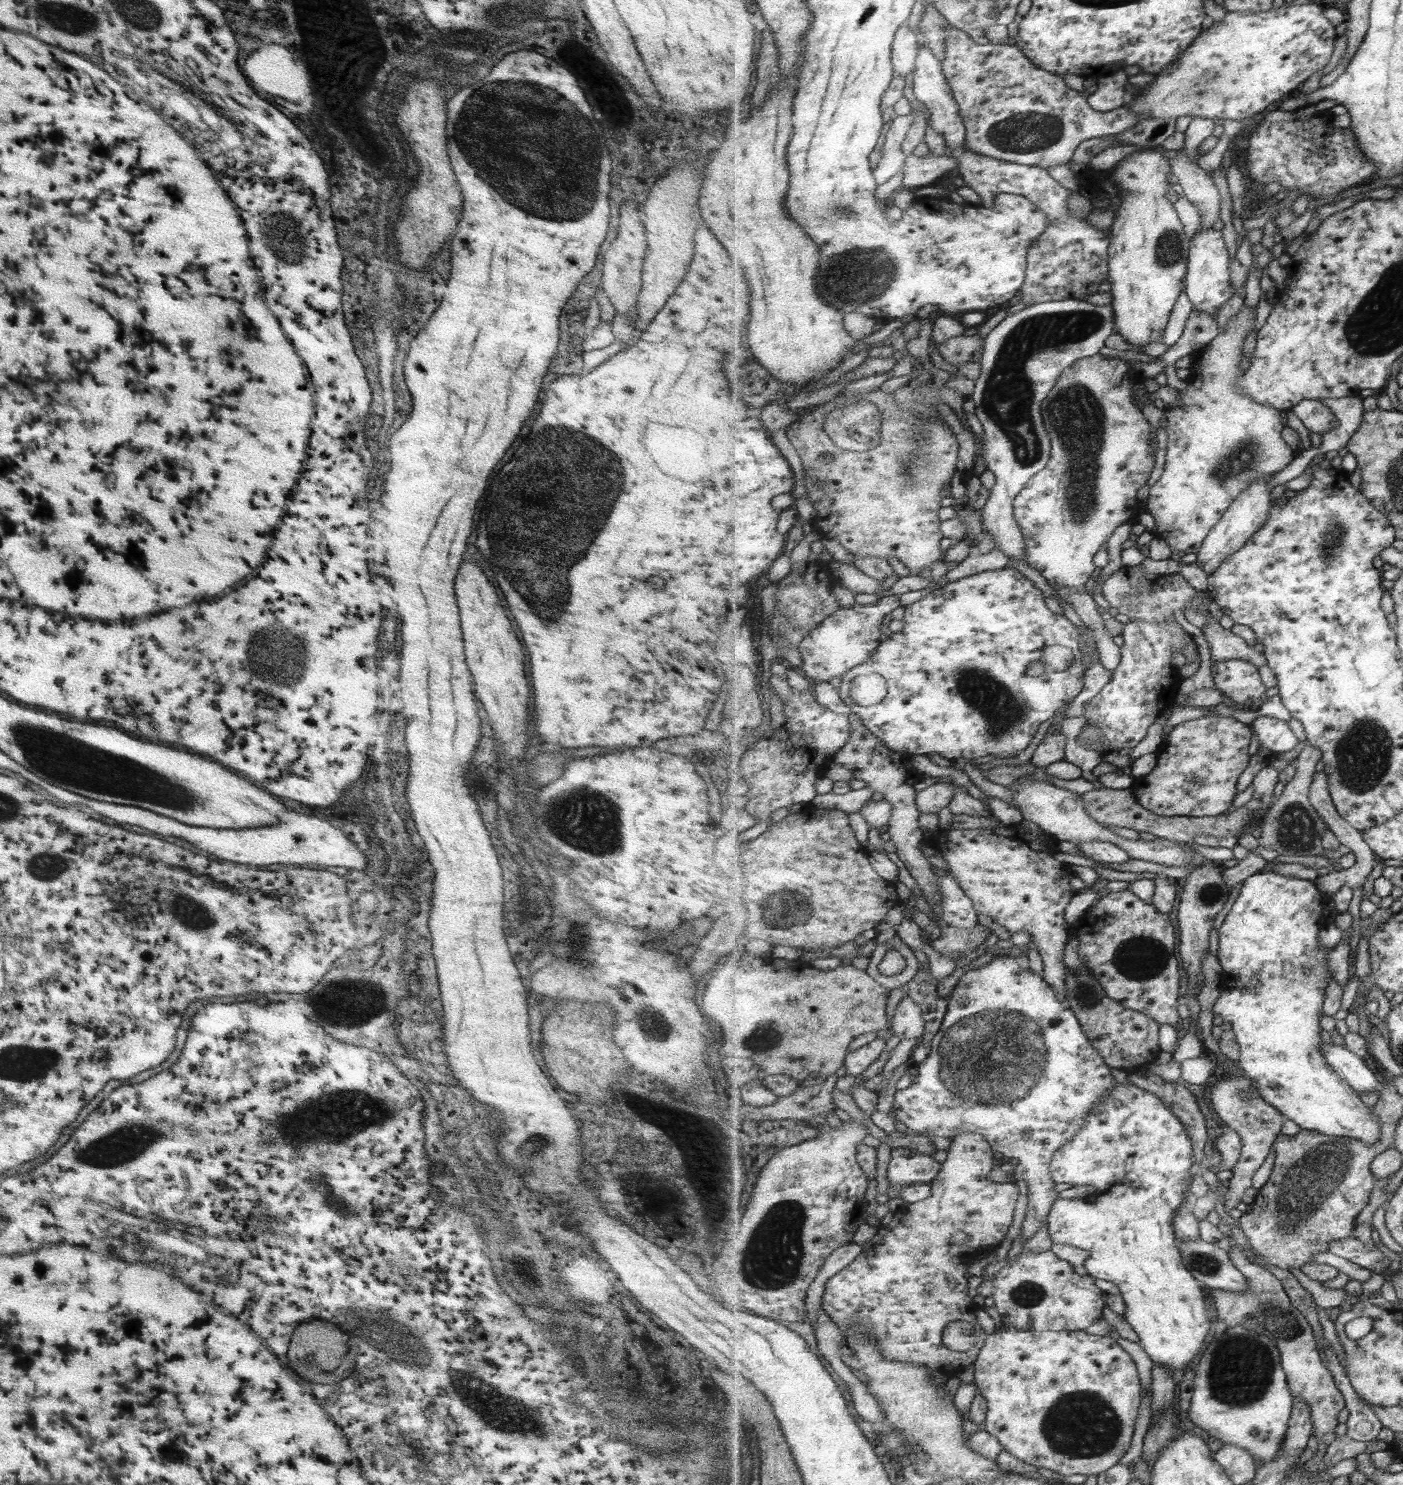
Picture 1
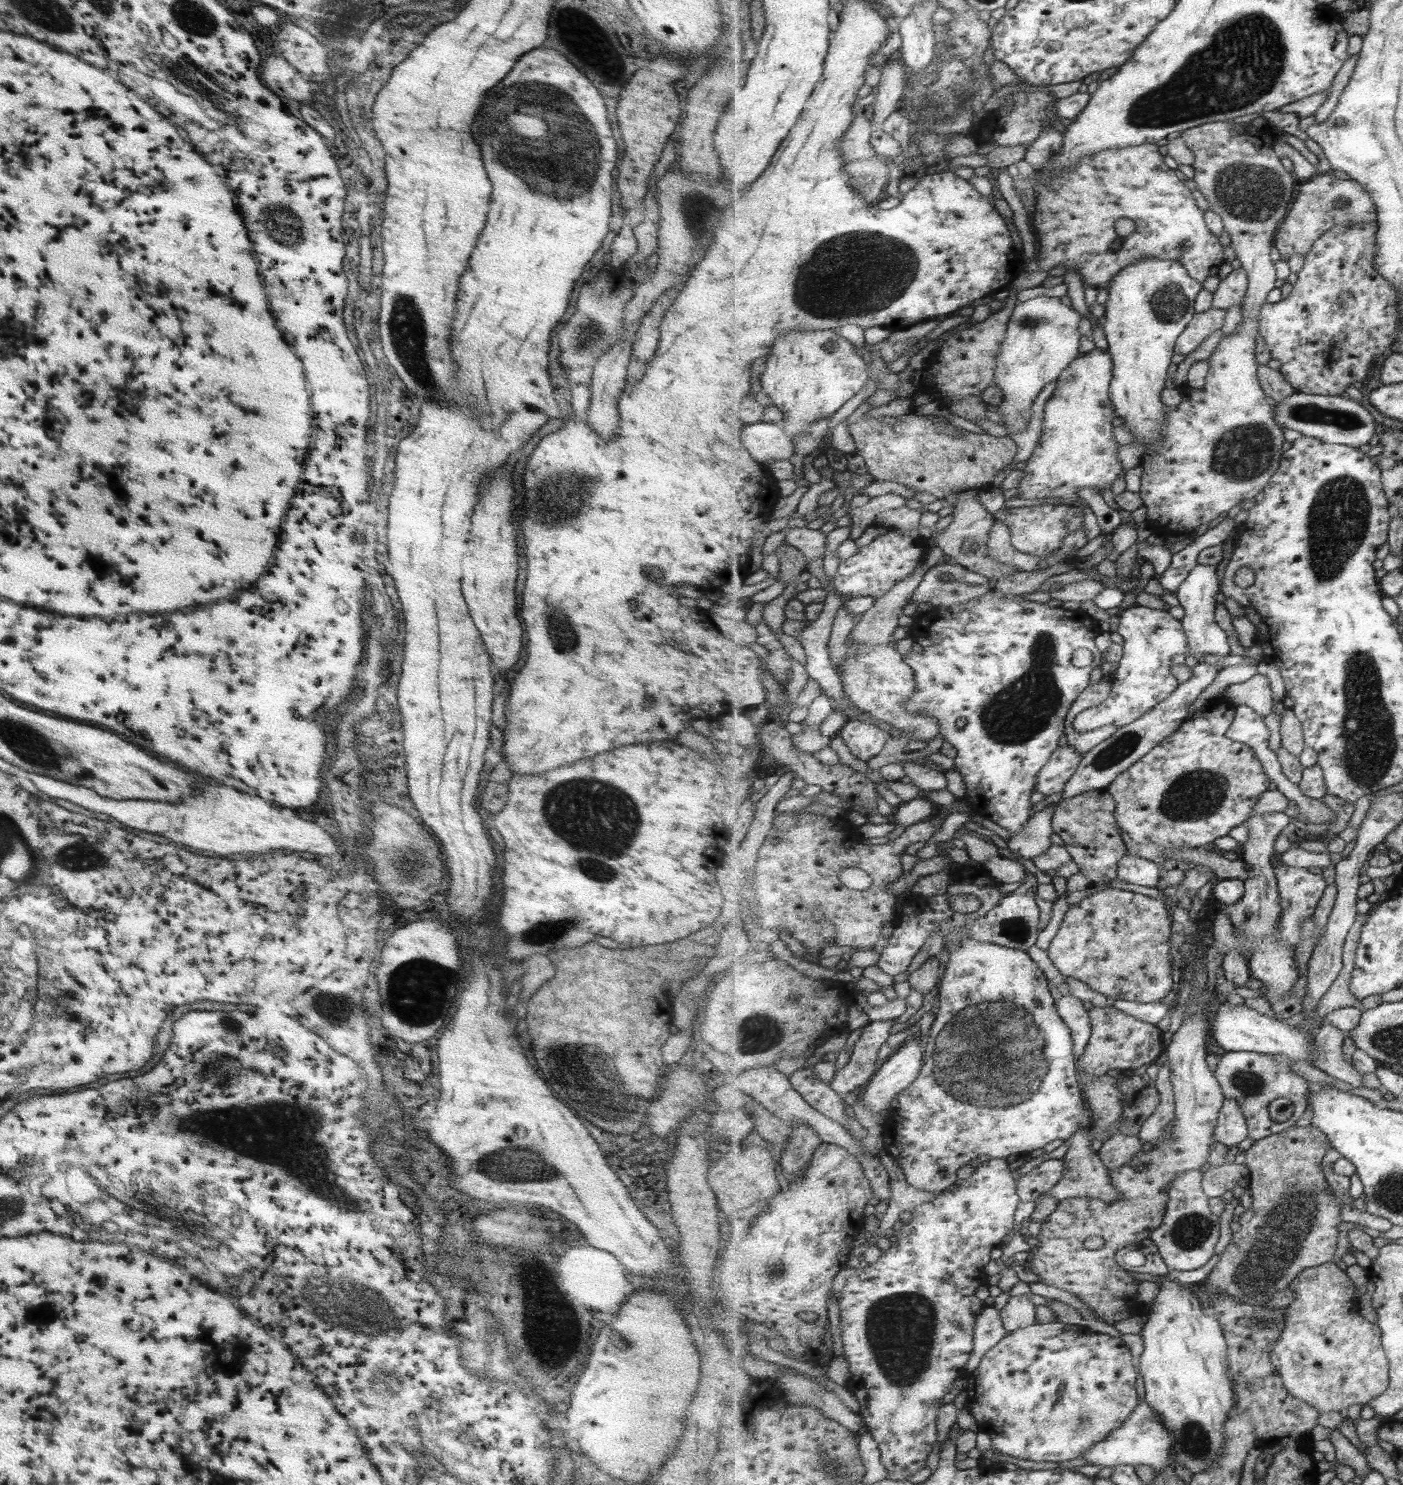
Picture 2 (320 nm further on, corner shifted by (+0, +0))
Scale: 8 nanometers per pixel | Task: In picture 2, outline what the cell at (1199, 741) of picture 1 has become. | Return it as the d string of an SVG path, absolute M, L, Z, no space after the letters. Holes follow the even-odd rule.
M1214 697L1209 702L1194 712L1186 721L1165 740L1161 741L1149 754L1146 754L1143 758L1140 758L1135 764L1131 765L1131 768L1122 772L1109 786L1108 790L1114 796L1116 800L1116 819L1120 830L1122 831L1122 837L1128 846L1128 854L1131 856L1140 856L1153 862L1164 861L1168 856L1166 852L1170 850L1171 846L1183 847L1186 846L1207 846L1215 842L1217 838L1227 836L1233 828L1241 826L1241 824L1247 824L1248 820L1252 817L1255 805L1260 800L1261 795L1269 790L1271 786L1271 777L1268 775L1266 768L1263 766L1262 759L1254 751L1254 748L1244 742L1233 740L1229 736L1229 730L1234 723L1236 717L1236 705L1227 699Z

